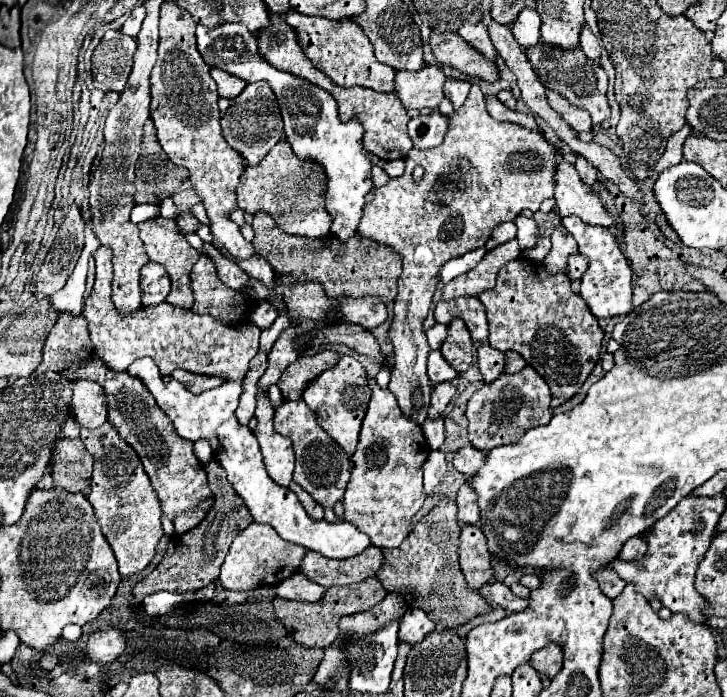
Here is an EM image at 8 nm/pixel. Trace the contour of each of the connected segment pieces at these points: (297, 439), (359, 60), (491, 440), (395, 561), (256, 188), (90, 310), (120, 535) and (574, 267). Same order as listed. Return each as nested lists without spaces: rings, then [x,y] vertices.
[[[304,400],[284,402],[274,414],[274,430],[292,440],[296,452],[294,480],[324,508],[334,508],[350,480],[350,458],[348,454],[316,424],[314,412],[304,404]]]
[[[286,12],[286,22],[294,26],[300,38],[300,46],[306,52],[306,56],[314,62],[318,70],[322,70],[326,76],[332,78],[338,86],[366,86],[378,92],[394,92],[394,76],[396,70],[392,66],[386,66],[376,60],[374,50],[366,34],[358,24],[352,20],[328,20],[320,16],[304,16],[300,12]]]
[[[532,366],[522,368],[518,374],[504,372],[494,382],[484,384],[480,390],[476,390],[470,398],[466,406],[466,418],[470,422],[468,440],[482,452],[490,452],[502,444],[516,444],[530,428],[550,422],[550,400],[552,398],[548,384]]]
[[[440,498],[440,502],[412,528],[408,538],[392,550],[384,550],[384,564],[378,570],[378,578],[388,592],[400,594],[410,608],[422,608],[438,628],[456,628],[472,618],[486,614],[492,606],[470,590],[460,566],[458,566],[458,532],[456,502]]]
[[[278,142],[260,164],[248,166],[244,170],[236,194],[238,206],[244,212],[270,214],[276,226],[286,234],[322,238],[330,230],[330,214],[324,208],[326,174],[322,168],[318,168],[318,164],[310,160],[298,160],[286,142]]]
[[[100,246],[94,252],[94,258],[96,258],[96,282],[90,296],[84,302],[82,314],[88,320],[88,330],[96,356],[100,356],[110,370],[126,372],[136,358],[150,356],[158,364],[162,376],[172,374],[176,368],[182,368],[194,374],[218,376],[226,382],[244,380],[248,372],[248,362],[258,354],[258,336],[260,336],[258,326],[248,324],[240,328],[230,328],[210,316],[200,316],[186,308],[172,306],[168,302],[146,308],[142,306],[140,312],[134,316],[120,316],[110,300],[112,252],[110,248]]]
[[[110,422],[102,424],[96,430],[80,428],[80,438],[94,458],[94,474],[88,500],[94,508],[104,538],[114,550],[118,570],[122,576],[142,572],[150,564],[158,542],[164,536],[160,522],[162,510],[156,492],[144,472],[144,466],[138,454],[134,454],[134,448],[118,436]]]
[[[580,254],[578,256],[572,256],[570,258],[570,278],[572,278],[572,282],[580,280],[584,270],[586,270],[586,258],[582,258]]]

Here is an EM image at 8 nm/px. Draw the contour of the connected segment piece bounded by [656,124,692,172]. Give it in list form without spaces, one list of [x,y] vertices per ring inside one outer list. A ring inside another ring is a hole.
[[[684,124],[678,132],[674,132],[674,134],[670,136],[664,154],[660,156],[660,160],[658,160],[658,164],[656,164],[656,170],[658,170],[658,172],[662,172],[662,170],[666,170],[666,168],[670,168],[670,166],[676,166],[678,162],[682,162],[682,146],[684,146],[686,138],[690,136],[690,130],[692,130],[692,128],[690,128],[688,124]]]

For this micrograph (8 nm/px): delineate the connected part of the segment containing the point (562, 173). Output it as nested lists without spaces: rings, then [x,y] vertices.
[[[560,152],[554,154],[554,200],[556,200],[556,210],[560,216],[578,216],[588,224],[596,226],[612,226],[614,220],[612,216],[602,208],[602,202],[598,194],[590,192],[574,166],[564,160]]]

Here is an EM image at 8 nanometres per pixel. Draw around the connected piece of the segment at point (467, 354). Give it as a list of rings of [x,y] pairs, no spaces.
[[[460,318],[448,324],[448,336],[440,348],[444,360],[458,372],[466,372],[472,364],[472,338]]]

